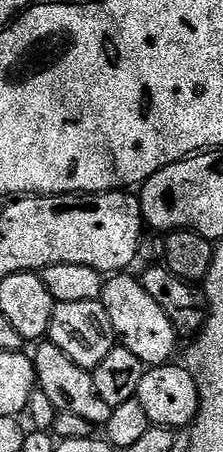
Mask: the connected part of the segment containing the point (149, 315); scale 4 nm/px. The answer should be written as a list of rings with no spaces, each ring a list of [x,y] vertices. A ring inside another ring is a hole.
[[[121,271],[109,276],[105,280],[100,302],[106,307],[106,315],[110,315],[110,323],[114,323],[114,331],[123,348],[134,351],[145,367],[167,365],[175,358],[172,356],[176,353],[178,342],[176,328],[170,323],[166,311],[162,311],[162,307],[158,307],[158,303],[143,289],[141,282],[128,275]]]

